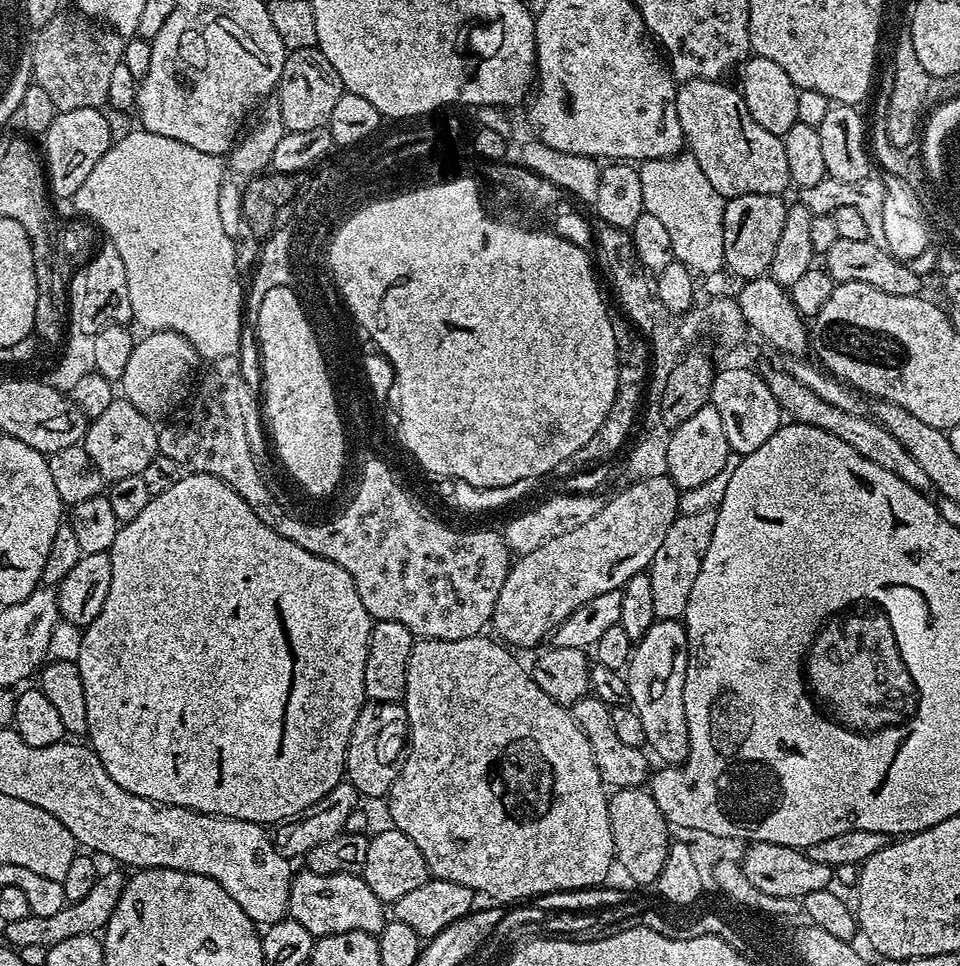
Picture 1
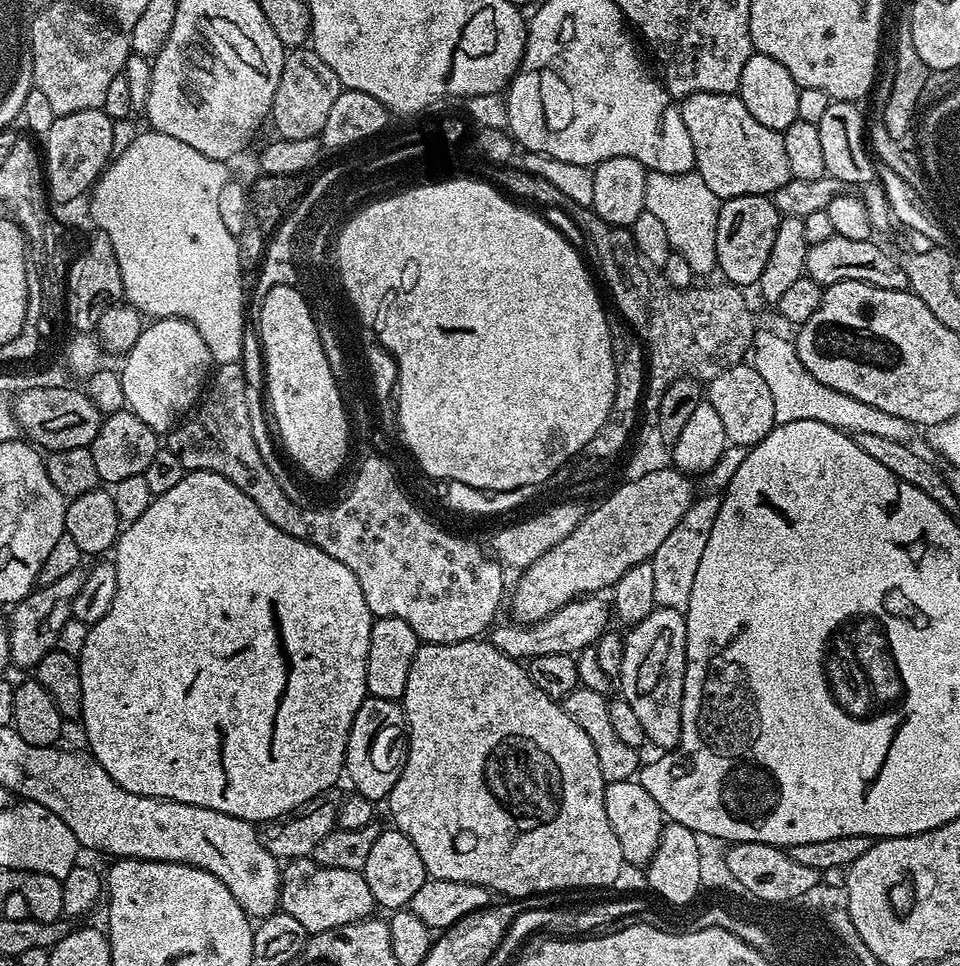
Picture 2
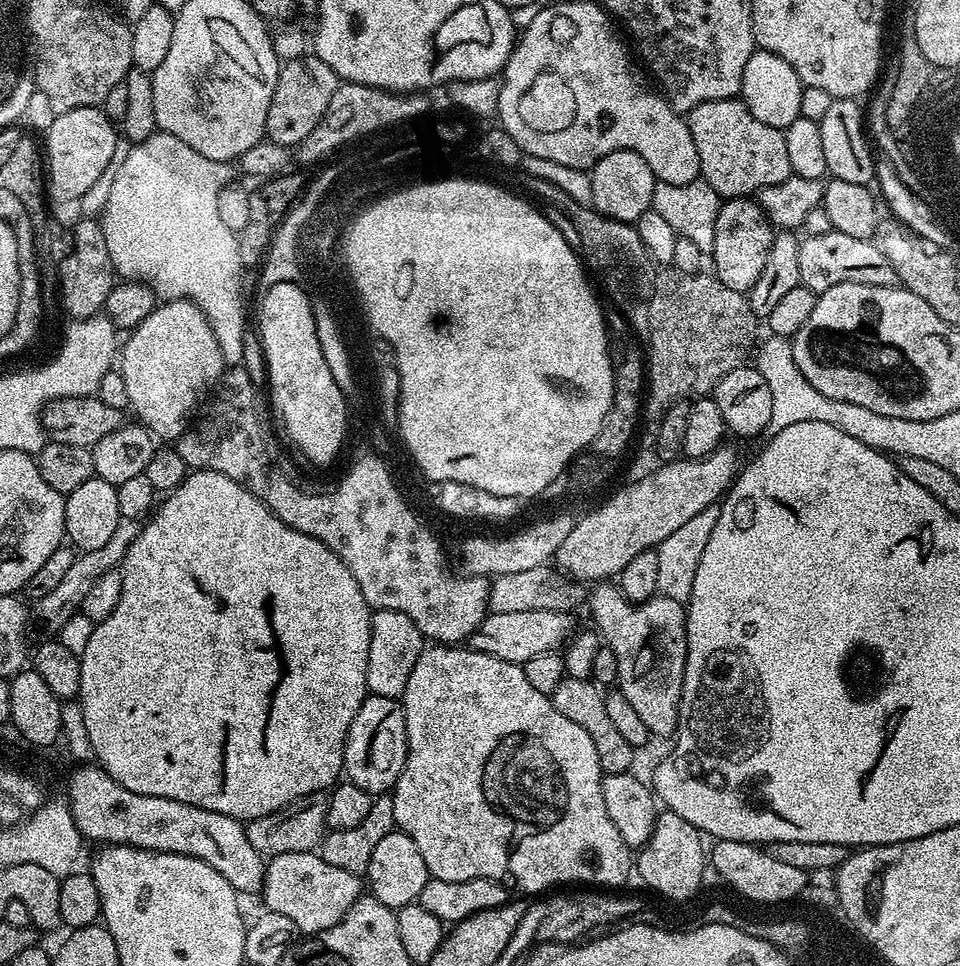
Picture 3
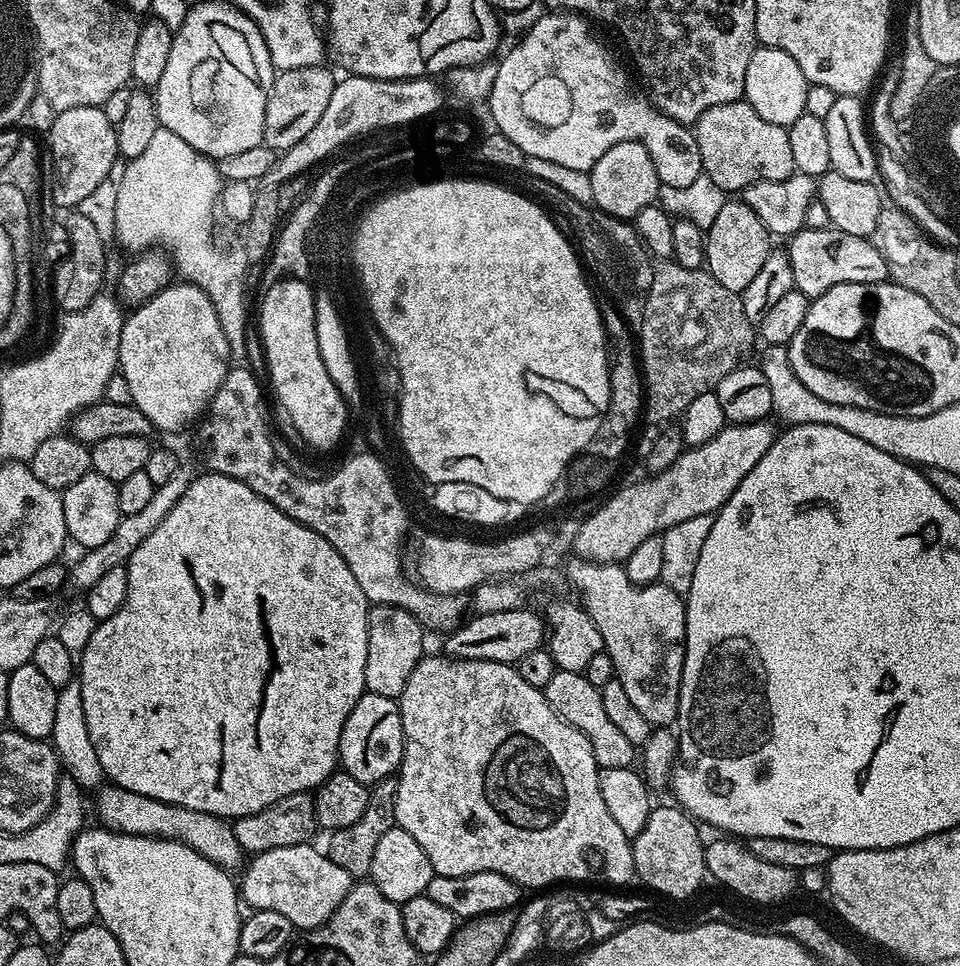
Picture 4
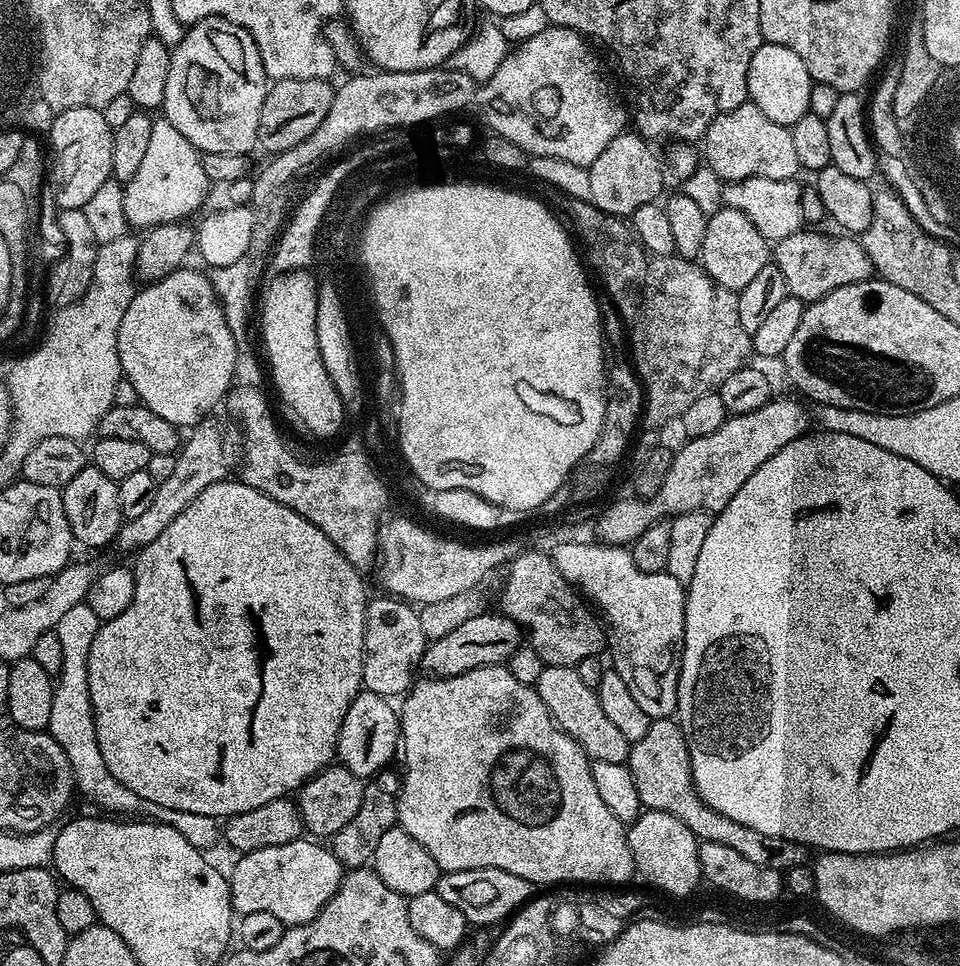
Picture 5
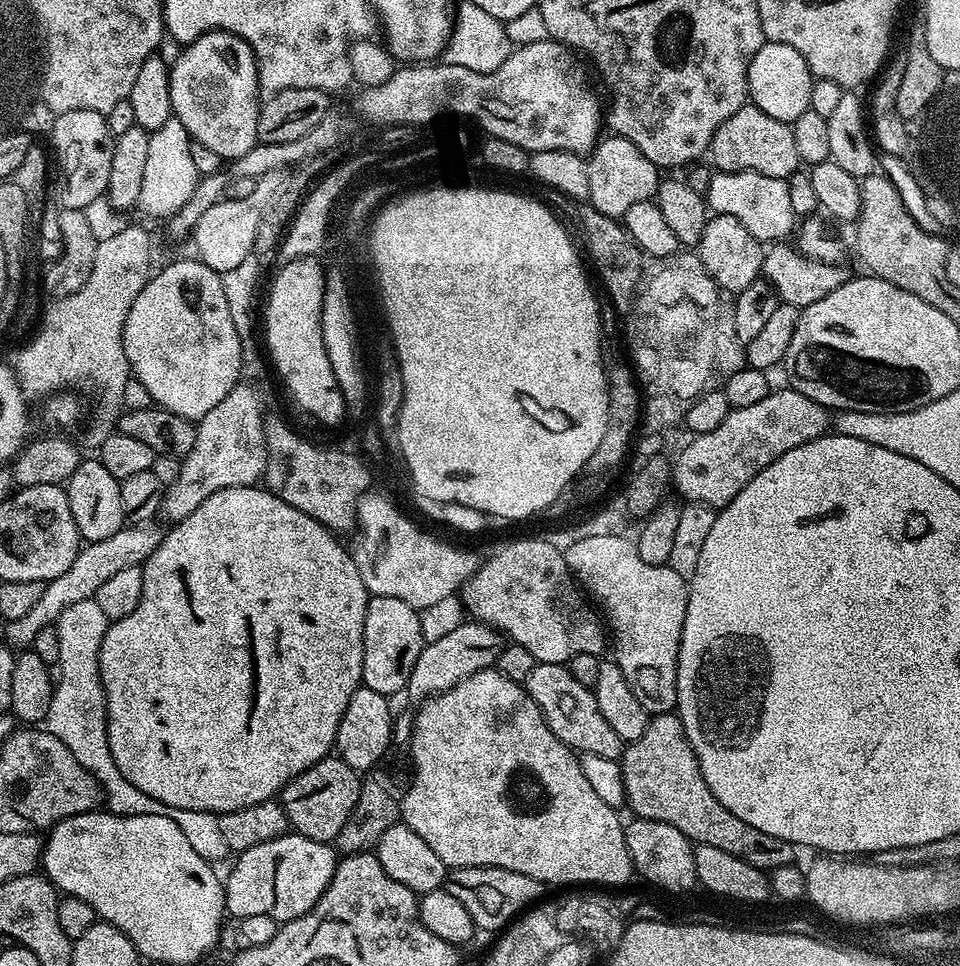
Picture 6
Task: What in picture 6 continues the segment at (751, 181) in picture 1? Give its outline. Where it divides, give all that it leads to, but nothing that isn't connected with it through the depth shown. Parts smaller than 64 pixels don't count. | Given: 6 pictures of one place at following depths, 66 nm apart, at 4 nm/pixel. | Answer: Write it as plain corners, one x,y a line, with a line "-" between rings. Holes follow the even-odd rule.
745,102
718,130
714,130
714,138
710,142
707,155
712,156
711,167
721,172
741,172
754,170
758,174
770,174
770,178
787,180
801,167
798,150
794,143
792,125
778,122
778,118
770,118
766,110
758,110
758,106

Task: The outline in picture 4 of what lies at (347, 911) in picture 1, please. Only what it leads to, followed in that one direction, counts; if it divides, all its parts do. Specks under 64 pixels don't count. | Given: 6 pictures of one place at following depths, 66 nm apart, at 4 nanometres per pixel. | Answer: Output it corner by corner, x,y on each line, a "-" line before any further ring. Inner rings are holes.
306,843
255,853
249,859
252,861
249,862
248,869
246,869
247,864
243,869
244,877
239,877
238,880
238,892
243,903
252,910
258,908
274,910
274,914
282,914
282,918
290,918
293,929
296,930
311,930
317,928
319,924
325,924
330,918
330,914
334,914
334,910
338,910
342,898
346,898
346,894
353,886
354,877
346,874
346,870
342,870
342,866
334,866
331,858
321,849
319,852
318,849
312,847
311,843

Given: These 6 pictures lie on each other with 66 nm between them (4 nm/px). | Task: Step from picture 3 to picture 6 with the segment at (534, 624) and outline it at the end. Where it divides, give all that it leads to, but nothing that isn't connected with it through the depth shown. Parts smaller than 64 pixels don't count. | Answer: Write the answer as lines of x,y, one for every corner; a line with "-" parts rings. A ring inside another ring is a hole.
479,622
460,624
458,630
438,638
438,642
425,643
422,654
418,654
418,662
414,662
414,670
410,670
406,696
416,700
415,702
423,702
430,696
436,696
440,692
458,686
458,682
470,678
470,674
478,674
484,668
493,667
498,654
502,654
505,643
505,637
493,630
489,624

